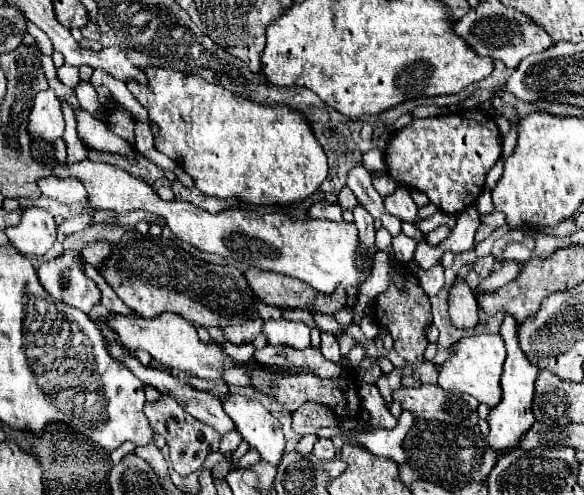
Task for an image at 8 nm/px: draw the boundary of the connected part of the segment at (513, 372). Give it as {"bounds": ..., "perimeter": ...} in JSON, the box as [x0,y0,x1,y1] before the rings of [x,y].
{"bounds":[487,317,539,455],"perimeter":[[[505,317],[501,323],[501,337],[507,345],[507,359],[505,359],[505,371],[501,377],[501,403],[495,405],[489,415],[487,415],[487,423],[489,423],[489,435],[487,435],[487,445],[493,451],[499,451],[501,455],[513,451],[519,447],[521,437],[533,427],[535,417],[531,413],[531,401],[533,401],[533,385],[537,379],[539,369],[535,365],[531,365],[527,361],[527,357],[523,355],[523,351],[519,349],[519,341],[517,341],[517,323],[513,317]]]}

